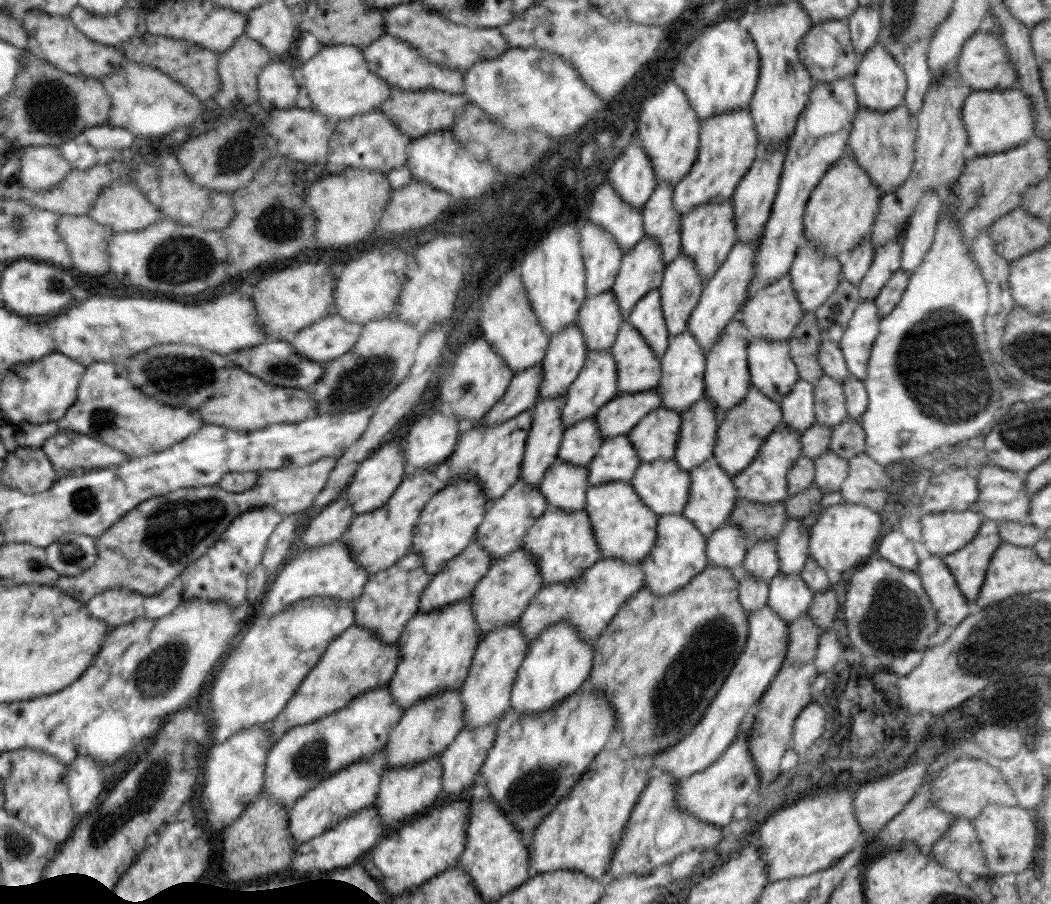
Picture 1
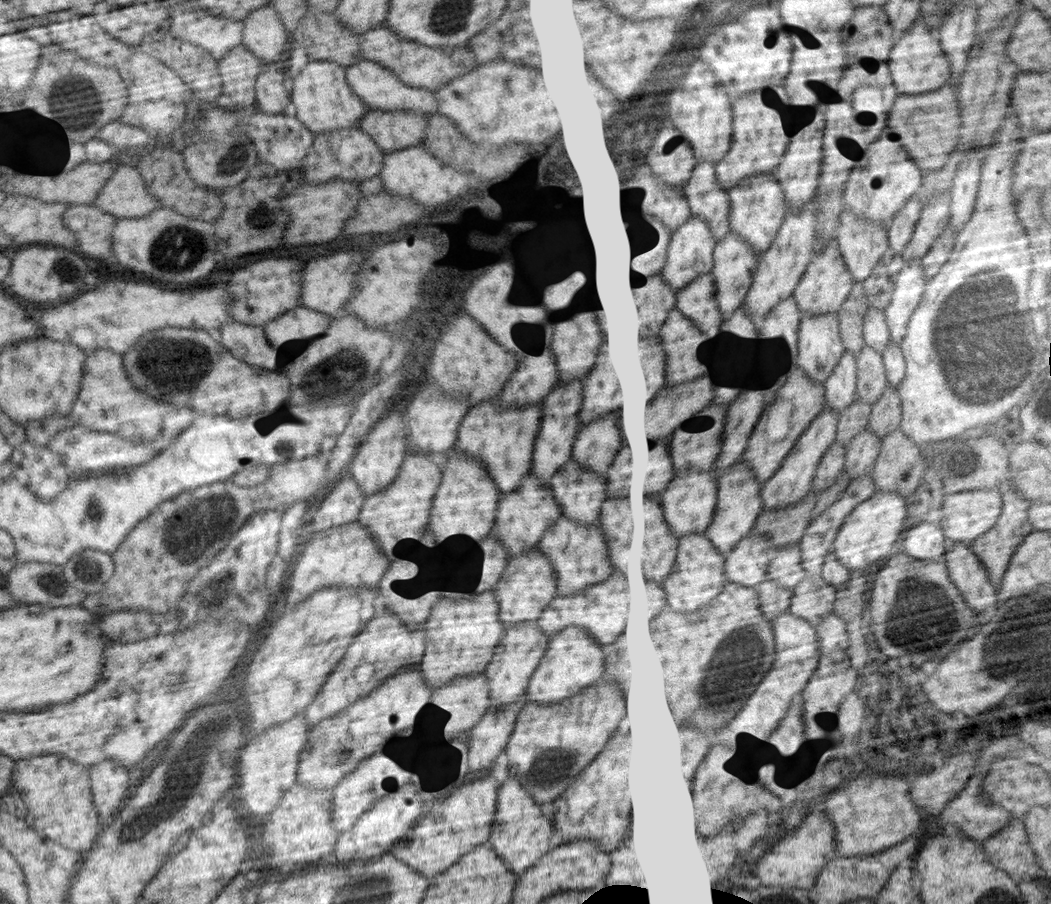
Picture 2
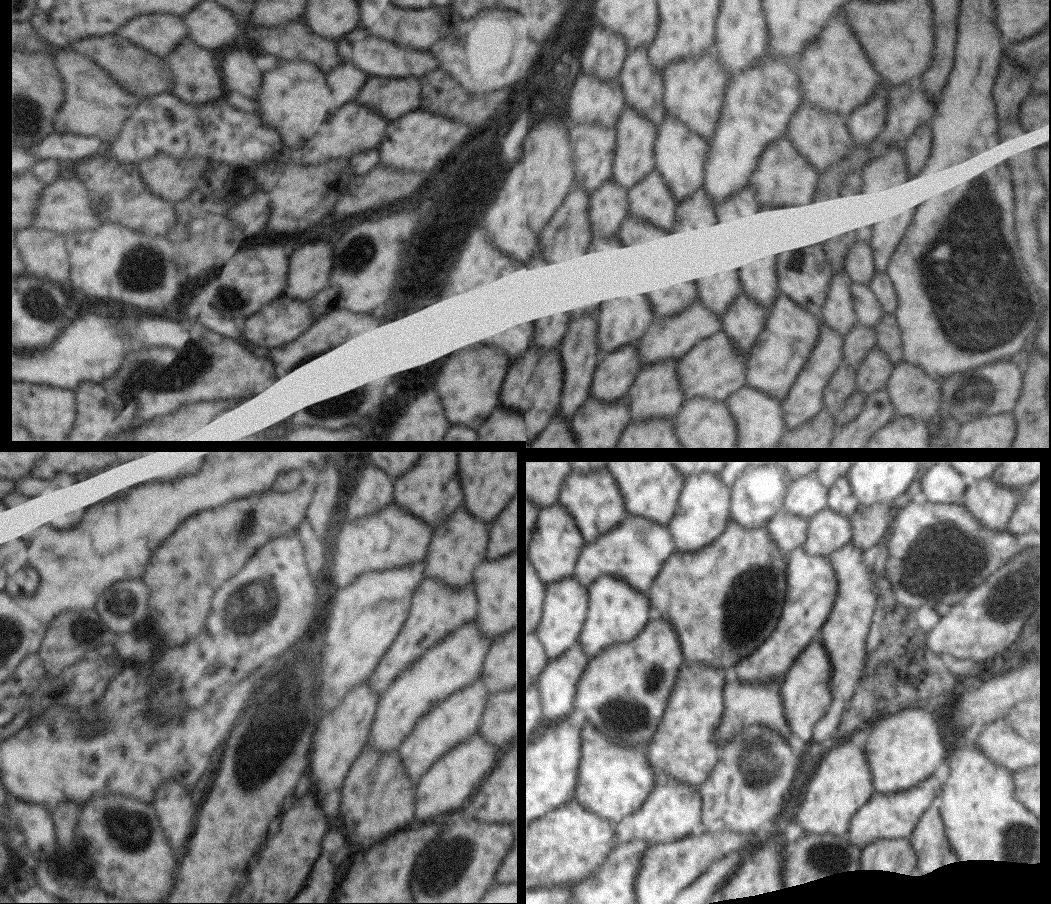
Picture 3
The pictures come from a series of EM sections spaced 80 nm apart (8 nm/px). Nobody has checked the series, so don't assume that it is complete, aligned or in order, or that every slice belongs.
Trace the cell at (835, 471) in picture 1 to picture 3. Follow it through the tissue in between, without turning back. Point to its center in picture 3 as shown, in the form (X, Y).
(873, 374)

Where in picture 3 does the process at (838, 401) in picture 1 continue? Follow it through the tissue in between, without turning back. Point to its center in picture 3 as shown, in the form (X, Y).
(869, 311)

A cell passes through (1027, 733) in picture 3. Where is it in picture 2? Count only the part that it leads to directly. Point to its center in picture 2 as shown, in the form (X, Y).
(1016, 785)

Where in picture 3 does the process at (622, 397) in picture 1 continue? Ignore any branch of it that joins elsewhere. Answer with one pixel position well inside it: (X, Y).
(669, 338)

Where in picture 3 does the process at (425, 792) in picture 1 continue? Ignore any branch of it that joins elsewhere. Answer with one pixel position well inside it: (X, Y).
(509, 714)

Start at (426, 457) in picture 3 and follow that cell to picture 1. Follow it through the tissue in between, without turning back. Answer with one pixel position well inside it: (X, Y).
(381, 539)

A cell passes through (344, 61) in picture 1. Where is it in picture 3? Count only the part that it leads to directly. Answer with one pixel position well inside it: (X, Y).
(295, 99)

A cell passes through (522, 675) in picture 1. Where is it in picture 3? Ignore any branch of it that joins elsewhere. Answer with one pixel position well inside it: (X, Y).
(618, 611)

